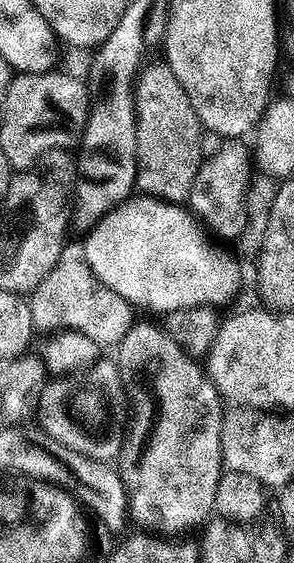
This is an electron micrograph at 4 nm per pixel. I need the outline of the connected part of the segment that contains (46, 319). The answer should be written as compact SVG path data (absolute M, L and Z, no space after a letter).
M62 253L60 262L55 264L55 268L51 268L51 272L47 272L47 276L43 276L40 284L28 295L34 331L74 330L83 336L91 336L91 340L95 340L98 347L116 347L133 327L135 307L123 300L119 292L107 288L107 284L103 284L99 276L95 276L84 253L69 253Z

